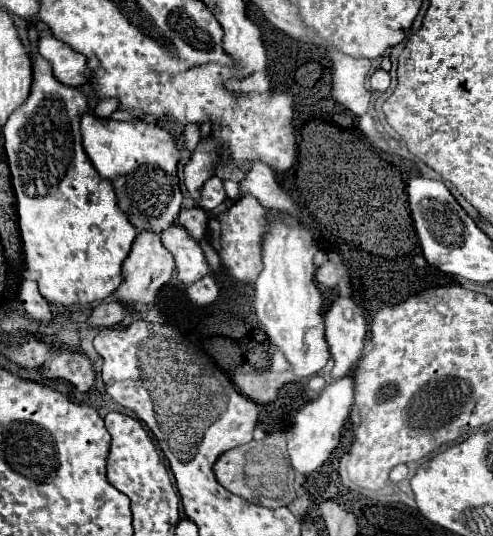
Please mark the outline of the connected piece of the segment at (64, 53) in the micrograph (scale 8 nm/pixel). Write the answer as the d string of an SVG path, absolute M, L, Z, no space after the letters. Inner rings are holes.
M40 37L36 43L36 49L38 49L40 57L50 61L52 71L56 65L54 77L60 83L64 83L68 87L76 87L90 79L90 71L86 69L86 57L76 53L62 41L58 41L54 37ZM84 71L86 71L86 79L84 79Z

